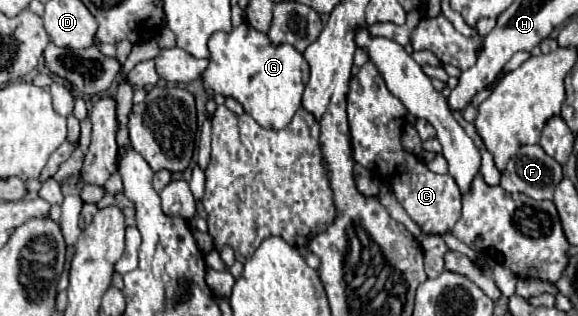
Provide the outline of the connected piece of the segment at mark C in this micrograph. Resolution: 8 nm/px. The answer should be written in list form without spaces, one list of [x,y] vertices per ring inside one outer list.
[[[373,62],[361,66],[359,74],[351,80],[347,94],[347,116],[353,136],[353,158],[373,174],[384,176],[393,188],[394,196],[411,220],[429,234],[445,234],[461,218],[461,190],[449,174],[433,174],[424,162],[410,152],[403,150],[401,132],[407,116],[407,108],[395,98]]]

